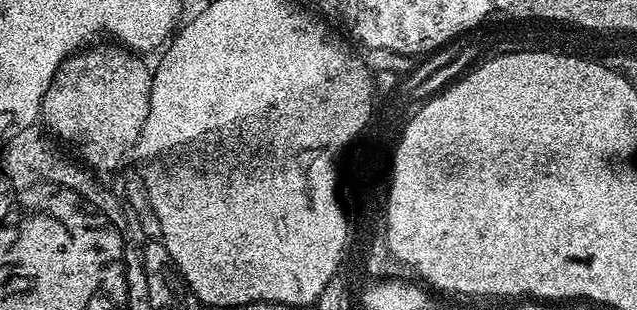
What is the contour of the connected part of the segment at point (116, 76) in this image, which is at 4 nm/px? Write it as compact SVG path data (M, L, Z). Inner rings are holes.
M97 43L92 47L86 47L72 53L61 64L59 71L55 71L55 75L51 79L51 87L47 87L47 95L43 95L39 121L50 134L56 135L58 138L61 136L63 140L70 141L81 152L82 159L80 158L80 160L90 170L98 169L99 172L105 173L108 169L114 168L113 170L116 170L122 164L120 161L128 153L130 156L137 148L137 140L149 114L153 75L151 65L145 62L148 60L144 56L117 43L101 44Z

